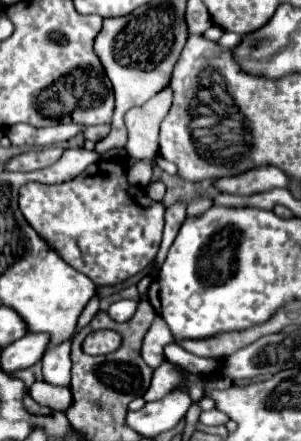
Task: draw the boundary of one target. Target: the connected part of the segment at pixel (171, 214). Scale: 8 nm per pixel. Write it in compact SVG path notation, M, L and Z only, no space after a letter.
M176 202L174 206L170 206L170 208L166 210L164 240L162 240L162 246L160 246L160 252L158 252L156 260L154 260L154 264L158 264L158 262L162 264L162 262L164 262L166 252L168 252L168 248L172 246L172 242L174 242L174 238L176 238L176 234L178 234L178 230L180 230L180 226L182 226L184 220L186 220L186 204L184 204L184 202Z

